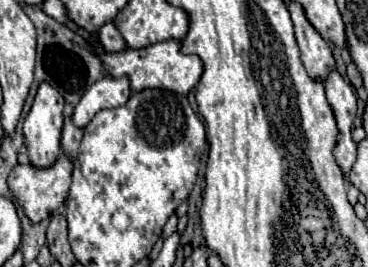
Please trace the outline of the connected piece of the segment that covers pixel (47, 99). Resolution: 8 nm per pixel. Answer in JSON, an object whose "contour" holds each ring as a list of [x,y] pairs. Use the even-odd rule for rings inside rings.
{"contour":[[[40,85],[30,113],[24,119],[24,139],[30,165],[50,167],[60,155],[64,97],[52,85]]]}

